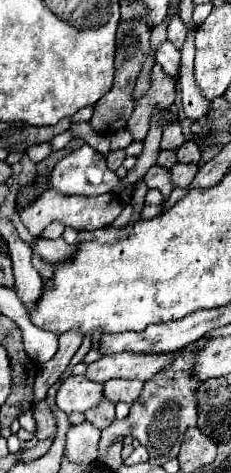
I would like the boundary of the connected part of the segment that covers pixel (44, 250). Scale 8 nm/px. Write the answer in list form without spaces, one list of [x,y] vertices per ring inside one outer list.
[[[38,238],[34,244],[34,252],[38,252],[48,262],[68,262],[70,258],[74,258],[76,250],[78,250],[78,244],[70,246],[62,238],[58,238],[58,240]]]

